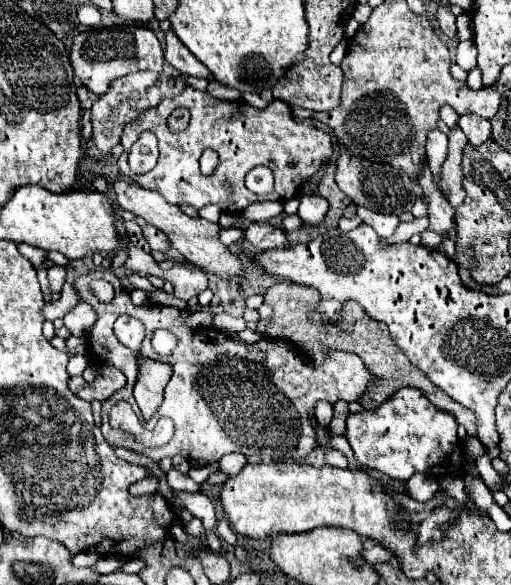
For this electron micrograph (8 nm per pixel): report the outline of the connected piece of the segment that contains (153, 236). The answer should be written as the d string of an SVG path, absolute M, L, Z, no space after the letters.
M144 226L142 232L144 232L144 238L148 240L152 250L158 250L158 252L168 252L170 250L170 240L166 240L166 234L162 230L158 230L154 226Z

